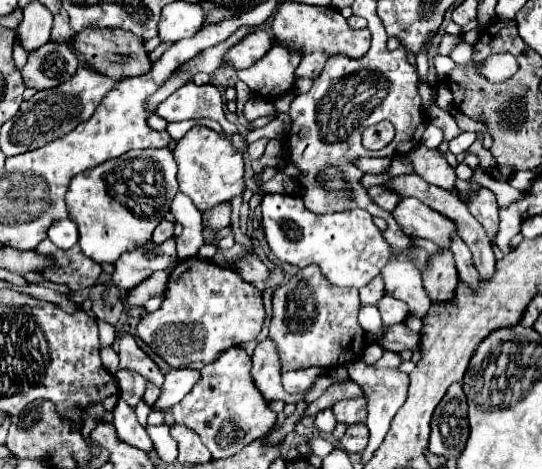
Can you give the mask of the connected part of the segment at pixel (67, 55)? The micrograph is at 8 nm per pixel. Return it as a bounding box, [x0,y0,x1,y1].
[22,41,78,91]

